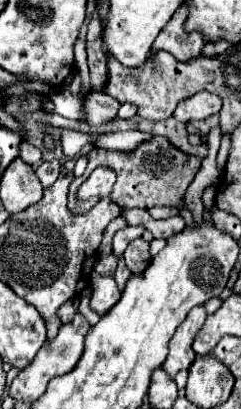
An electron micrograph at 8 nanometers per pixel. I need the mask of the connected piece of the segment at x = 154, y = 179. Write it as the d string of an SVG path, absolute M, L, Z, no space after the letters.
M153 135L149 141L143 141L141 145L137 145L135 151L129 151L129 153L95 147L89 153L87 173L81 175L79 179L73 179L73 183L69 185L69 203L67 203L67 207L69 207L69 211L73 215L87 213L89 209L100 201L100 197L91 197L83 205L79 205L77 199L75 199L77 187L81 185L83 179L87 179L87 175L97 165L107 165L107 167L111 167L117 173L117 183L113 185L111 199L121 209L131 209L131 207L141 207L141 209L151 209L151 207L179 207L181 205L181 199L183 199L183 195L185 195L185 191L189 187L189 183L193 181L195 173L201 167L201 157L183 153L167 137L161 137L161 135Z

